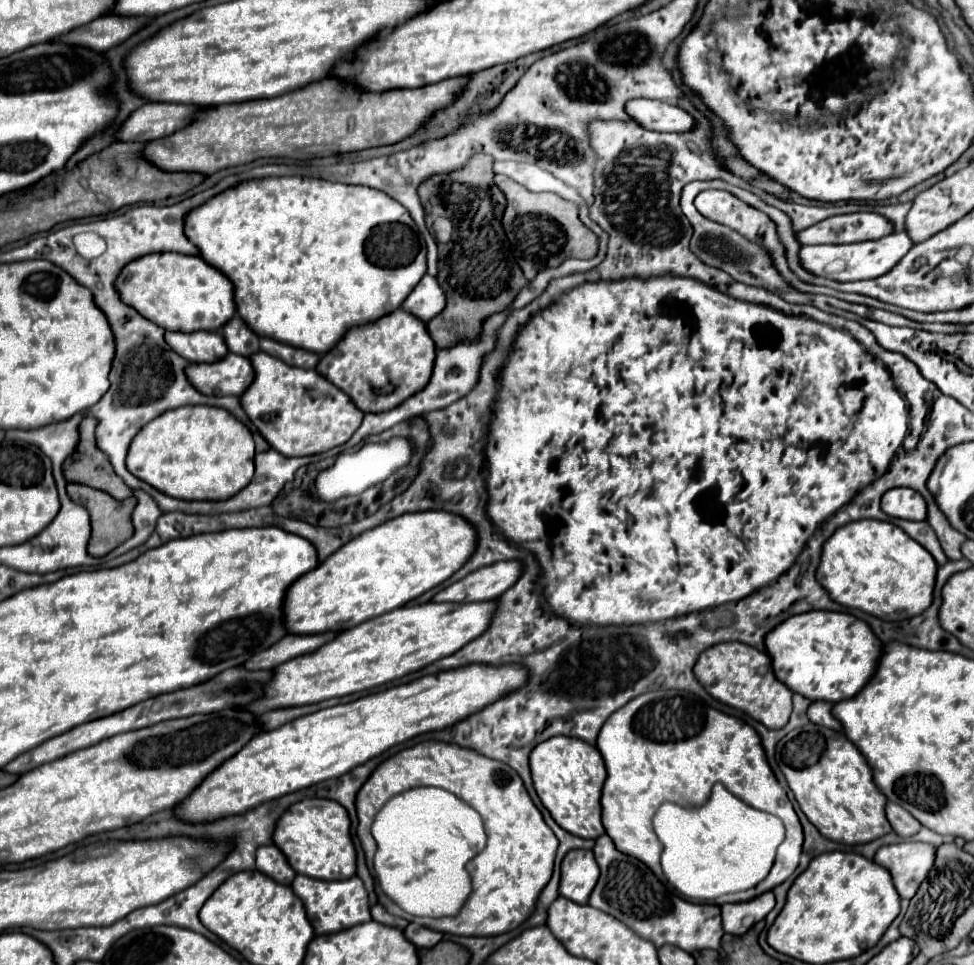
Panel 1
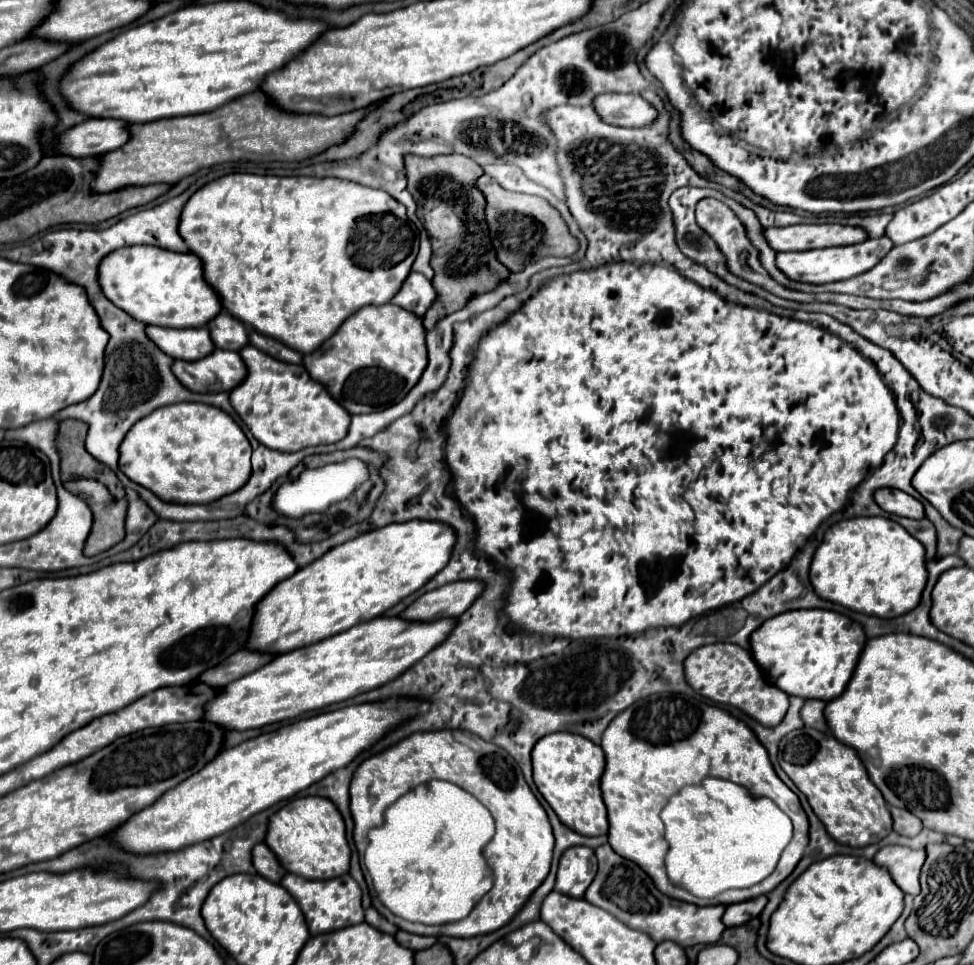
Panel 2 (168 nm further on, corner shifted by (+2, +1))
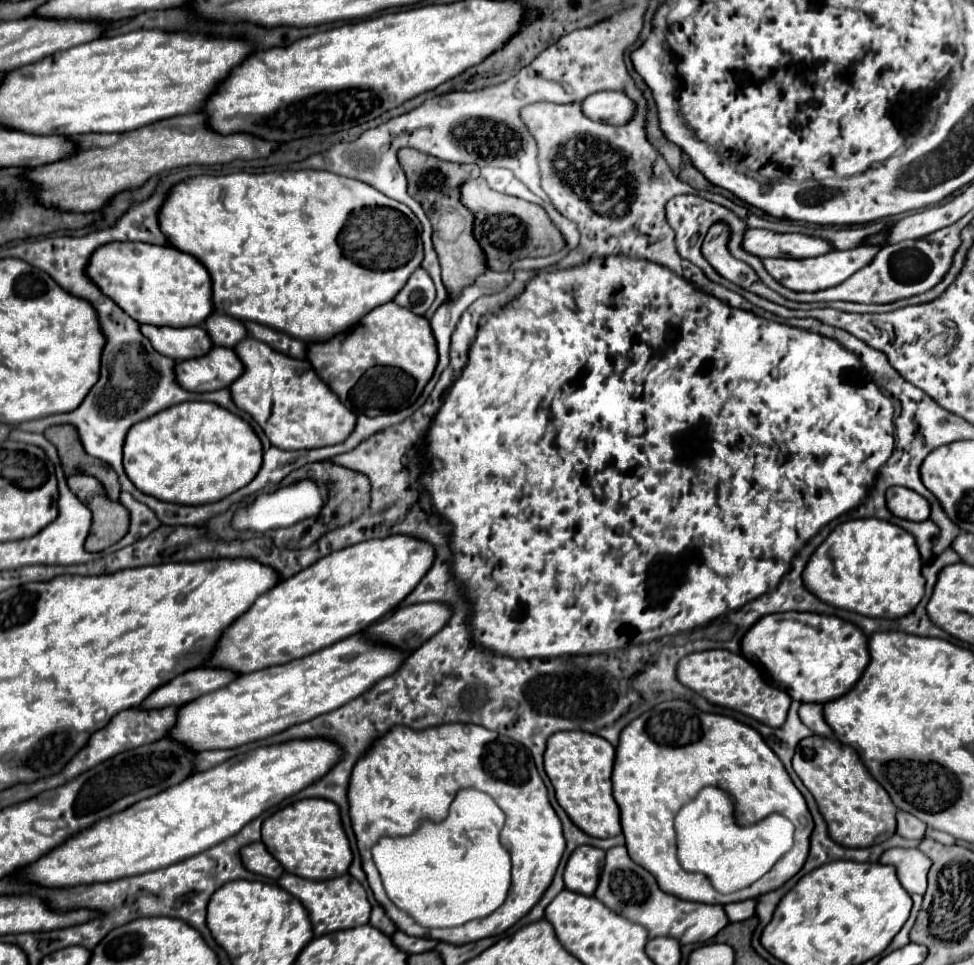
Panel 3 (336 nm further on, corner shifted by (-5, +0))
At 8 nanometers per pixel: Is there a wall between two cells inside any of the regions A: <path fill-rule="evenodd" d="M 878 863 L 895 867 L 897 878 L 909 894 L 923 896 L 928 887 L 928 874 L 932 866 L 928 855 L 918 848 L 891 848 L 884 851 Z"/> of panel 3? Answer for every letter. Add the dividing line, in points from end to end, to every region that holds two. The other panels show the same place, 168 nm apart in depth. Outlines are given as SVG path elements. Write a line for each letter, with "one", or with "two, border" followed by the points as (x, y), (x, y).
A: one

